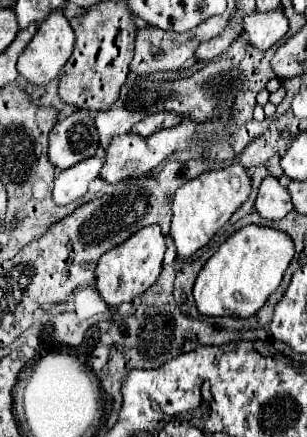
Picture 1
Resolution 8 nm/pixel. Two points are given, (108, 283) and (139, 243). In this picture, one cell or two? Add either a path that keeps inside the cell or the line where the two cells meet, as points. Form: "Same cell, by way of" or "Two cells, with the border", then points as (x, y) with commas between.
Same cell, by way of (119, 259)

